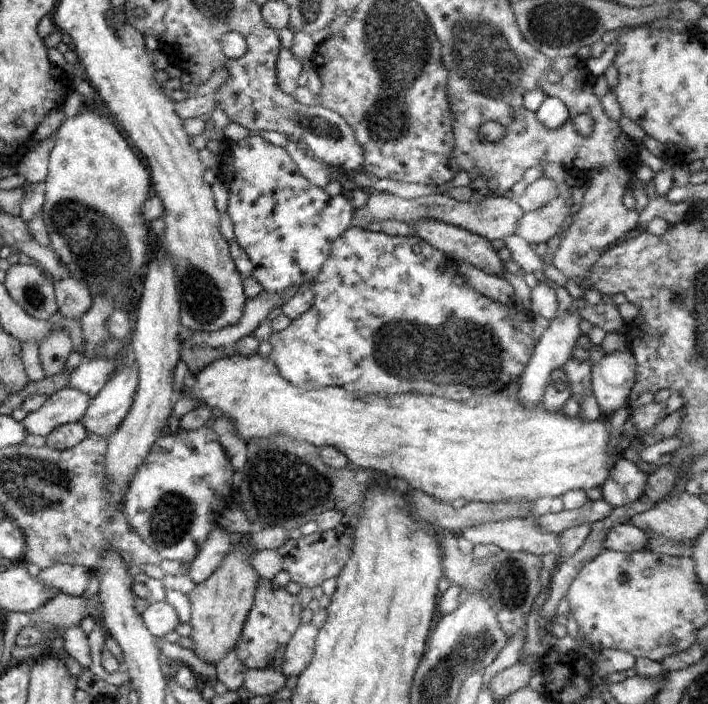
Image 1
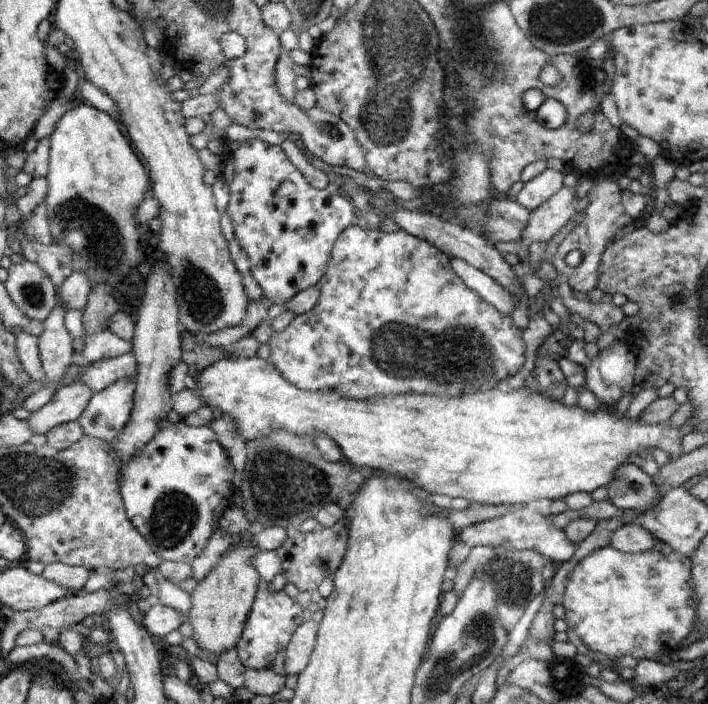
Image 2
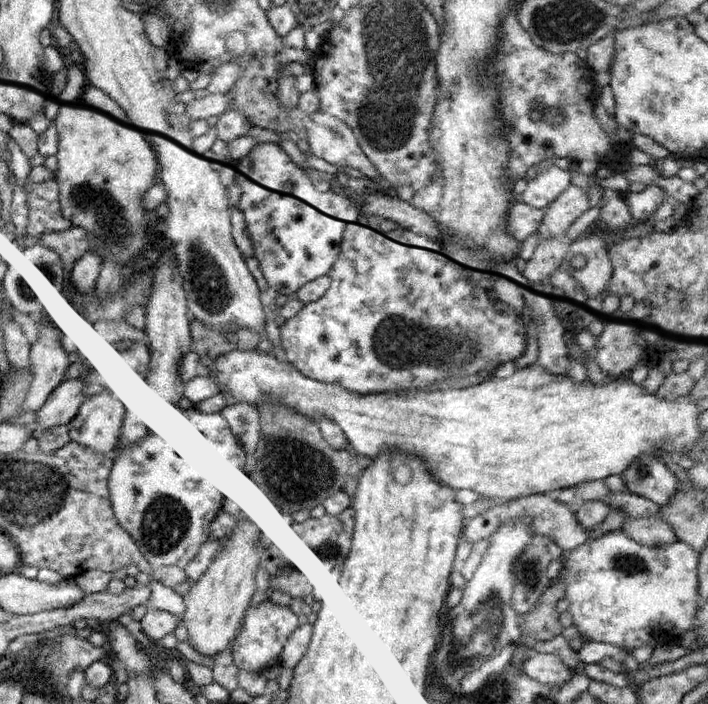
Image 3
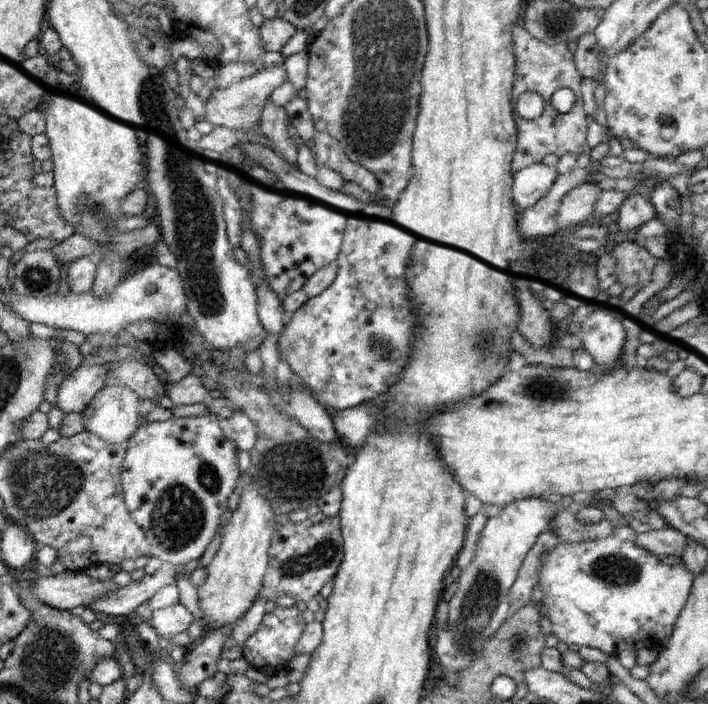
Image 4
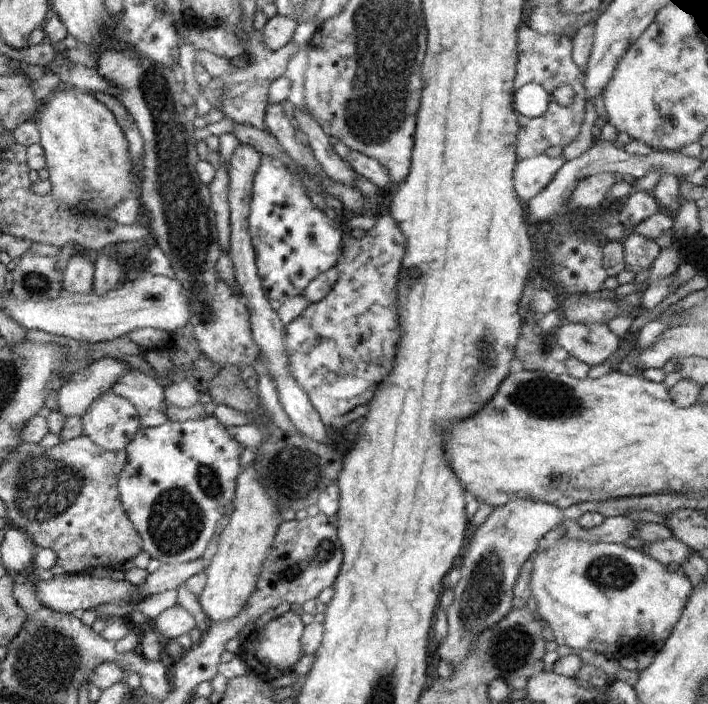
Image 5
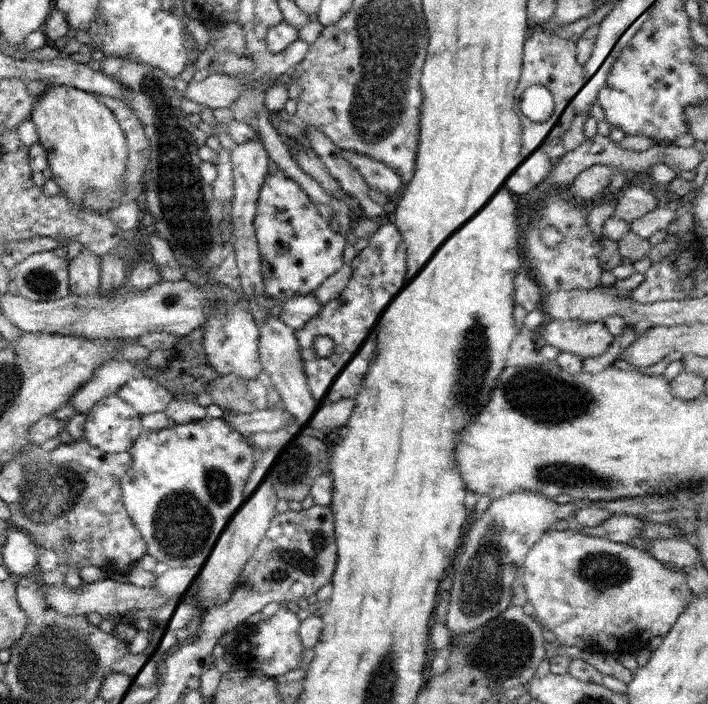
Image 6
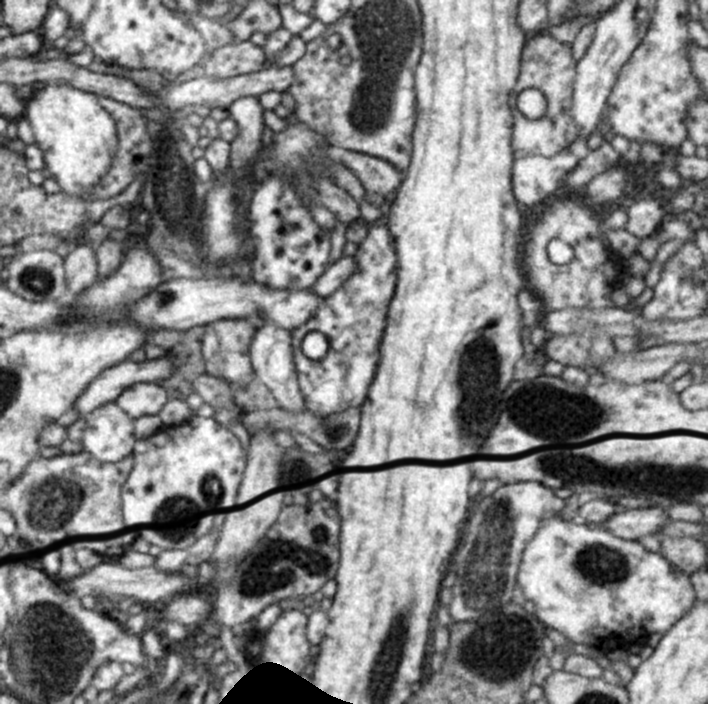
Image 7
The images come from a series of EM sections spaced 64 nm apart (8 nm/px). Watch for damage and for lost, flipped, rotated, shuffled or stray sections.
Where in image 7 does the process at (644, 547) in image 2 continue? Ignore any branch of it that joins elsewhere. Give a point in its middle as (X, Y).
(687, 555)

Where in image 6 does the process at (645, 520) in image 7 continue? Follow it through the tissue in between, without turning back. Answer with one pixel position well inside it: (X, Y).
(624, 529)

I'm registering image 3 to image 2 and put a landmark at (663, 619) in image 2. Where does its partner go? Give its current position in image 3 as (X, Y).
(671, 610)

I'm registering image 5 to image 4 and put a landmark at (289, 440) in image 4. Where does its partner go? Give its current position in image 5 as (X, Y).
(287, 444)

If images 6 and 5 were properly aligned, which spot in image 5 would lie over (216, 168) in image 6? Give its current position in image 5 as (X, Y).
(212, 165)

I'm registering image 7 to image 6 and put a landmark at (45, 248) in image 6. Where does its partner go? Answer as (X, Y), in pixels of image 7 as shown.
(41, 247)

